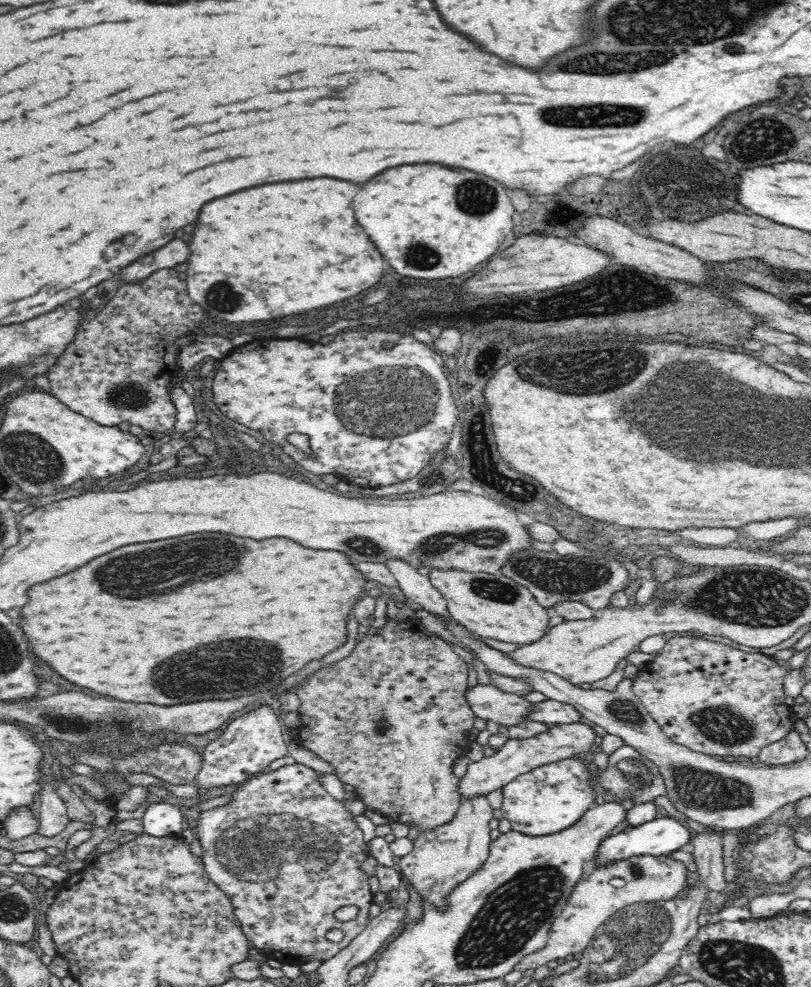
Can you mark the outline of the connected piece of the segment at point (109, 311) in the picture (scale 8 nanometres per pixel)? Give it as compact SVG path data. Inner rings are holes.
M175 267L157 270L140 282L123 283L114 292L112 297L105 302L100 312L94 318L82 321L80 327L77 328L72 344L67 344L62 350L63 353L56 359L56 362L48 368L48 374L45 374L45 376L50 382L50 393L75 413L80 413L82 416L104 426L116 426L121 422L129 422L130 426L135 424L150 432L161 433L171 430L176 420L176 409L174 403L171 401L169 390L171 389L171 378L175 377L179 371L177 354L179 353L180 347L176 344L175 340L176 338L193 334L192 330L199 327L204 320L204 312L205 310L199 304L196 304L187 293L186 274L178 272Z

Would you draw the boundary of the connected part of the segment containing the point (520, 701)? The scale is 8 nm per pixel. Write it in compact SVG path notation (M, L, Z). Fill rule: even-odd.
M478 684L466 690L464 699L475 717L491 720L498 725L518 725L532 712L532 703L520 695L500 691L492 684Z

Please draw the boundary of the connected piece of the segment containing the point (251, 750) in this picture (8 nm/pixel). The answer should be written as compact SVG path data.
M265 705L232 720L222 736L206 746L200 772L199 784L204 788L214 788L228 784L242 784L254 775L267 772L271 762L285 758L288 739L281 718L276 716L271 705Z

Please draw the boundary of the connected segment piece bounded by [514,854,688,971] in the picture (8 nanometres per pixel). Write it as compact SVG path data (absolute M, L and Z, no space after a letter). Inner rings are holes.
M669 855L630 856L604 866L596 866L589 876L576 883L566 906L550 927L545 948L526 957L514 969L522 971L536 969L543 964L549 964L550 961L582 953L588 946L589 939L594 938L599 926L620 908L635 902L667 901L682 894L688 886L686 874L688 875L688 870L685 864L672 860Z

